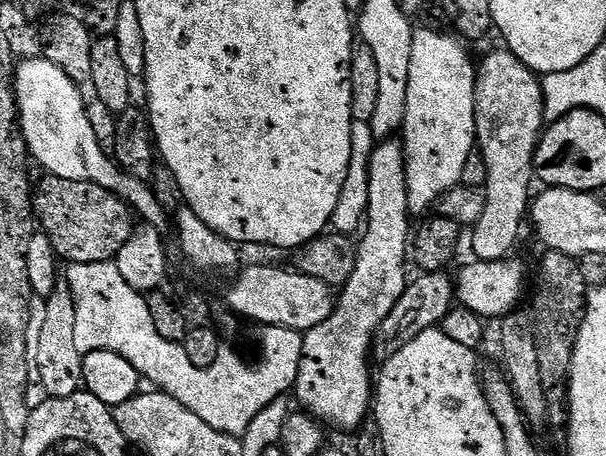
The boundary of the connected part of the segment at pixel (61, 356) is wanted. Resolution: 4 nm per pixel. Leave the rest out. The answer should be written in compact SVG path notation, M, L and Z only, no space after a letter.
M67 280L56 282L56 289L44 301L46 319L39 333L37 349L34 352L34 373L38 383L48 392L49 397L65 397L81 392L84 383L84 354L74 344L74 315L76 300L68 288Z

